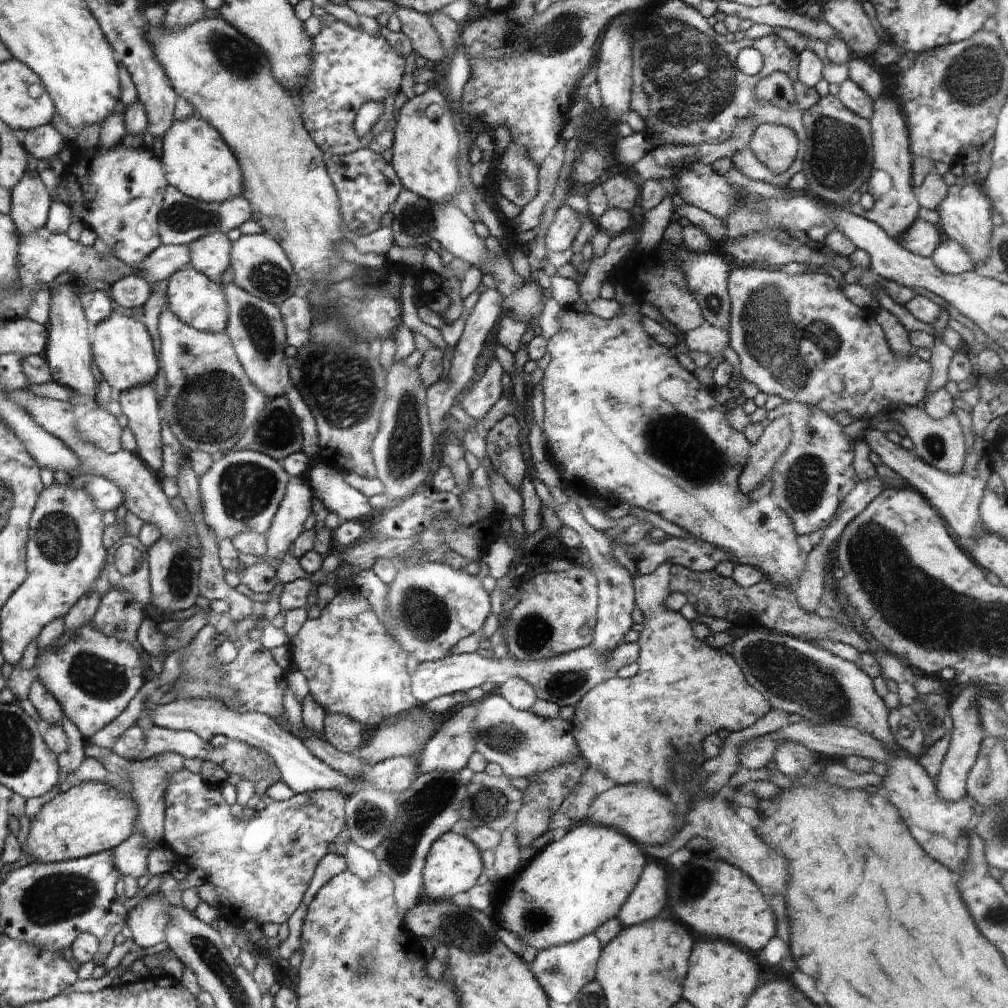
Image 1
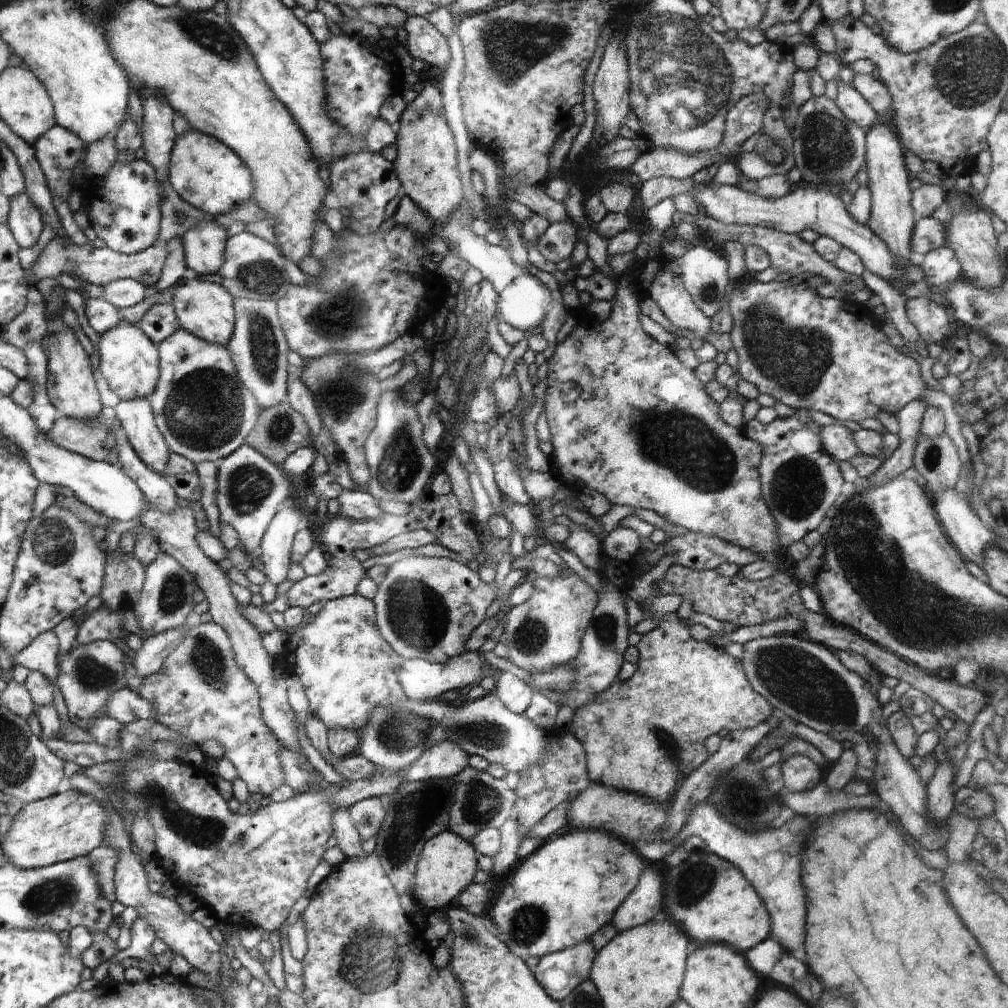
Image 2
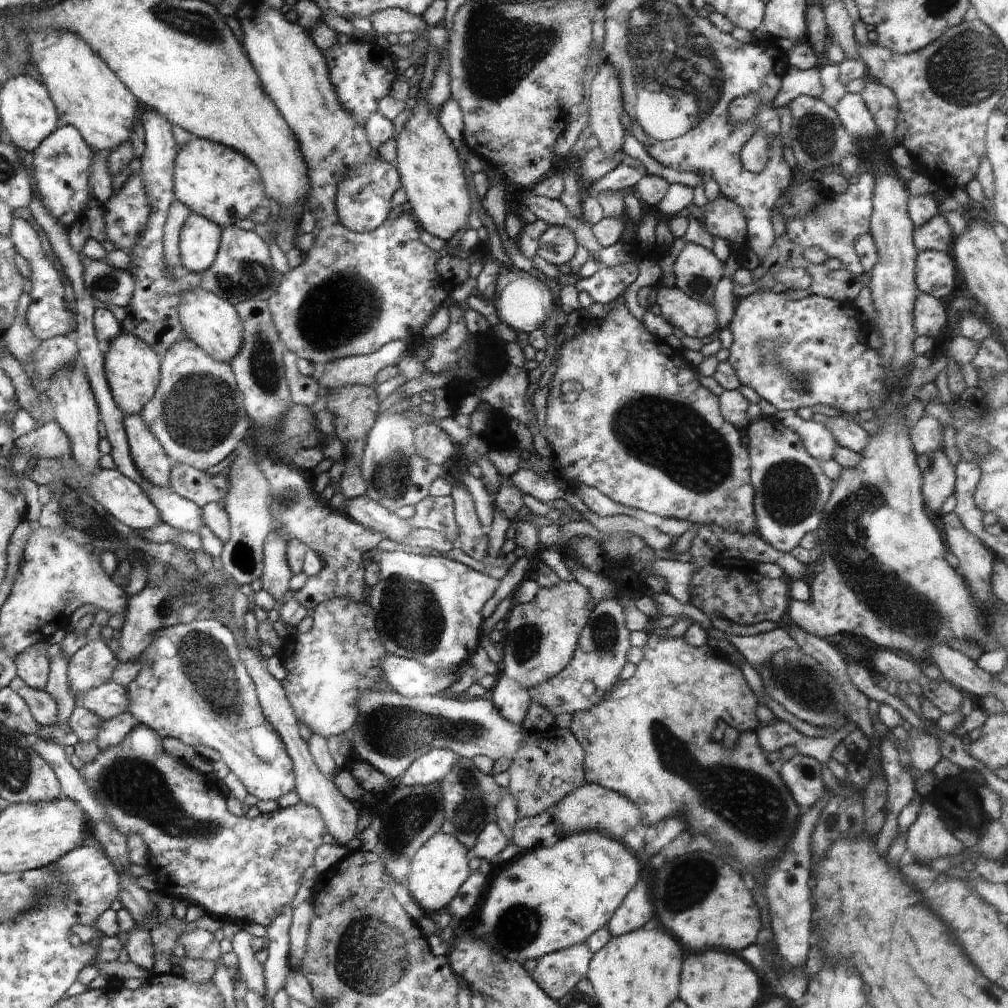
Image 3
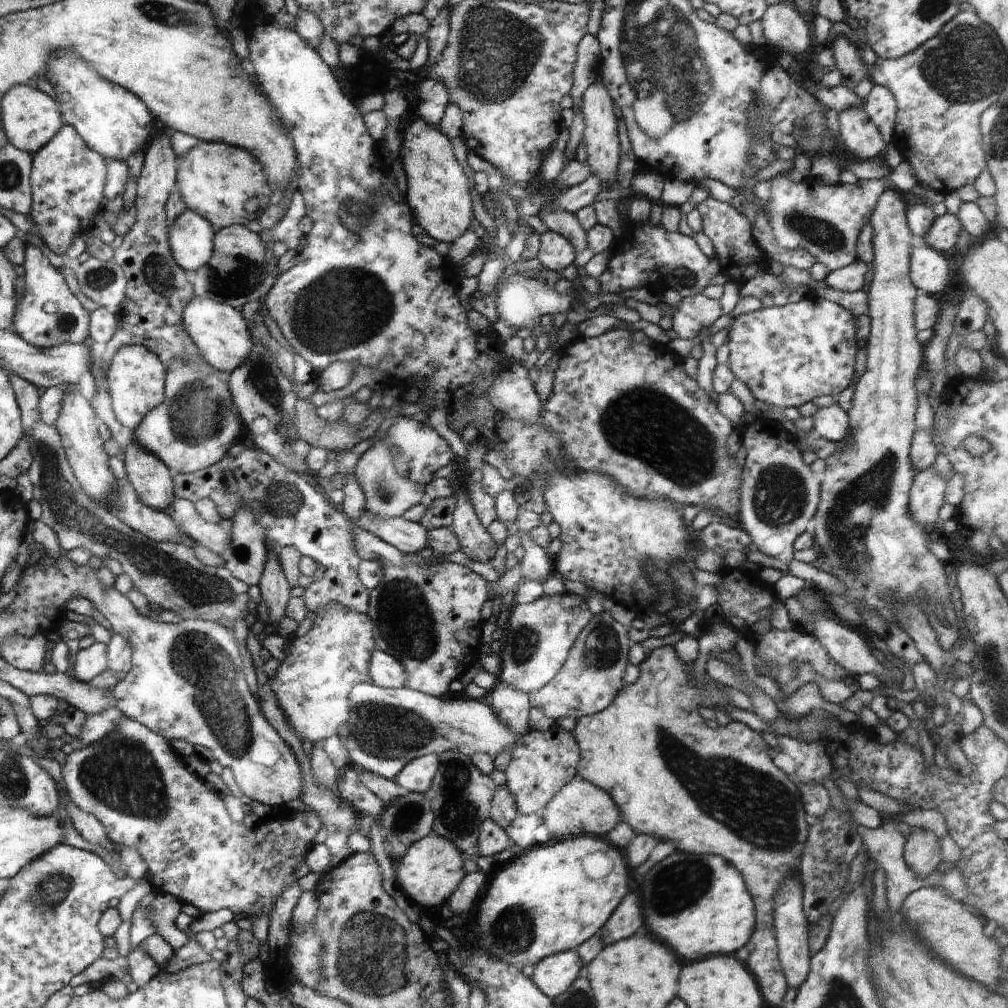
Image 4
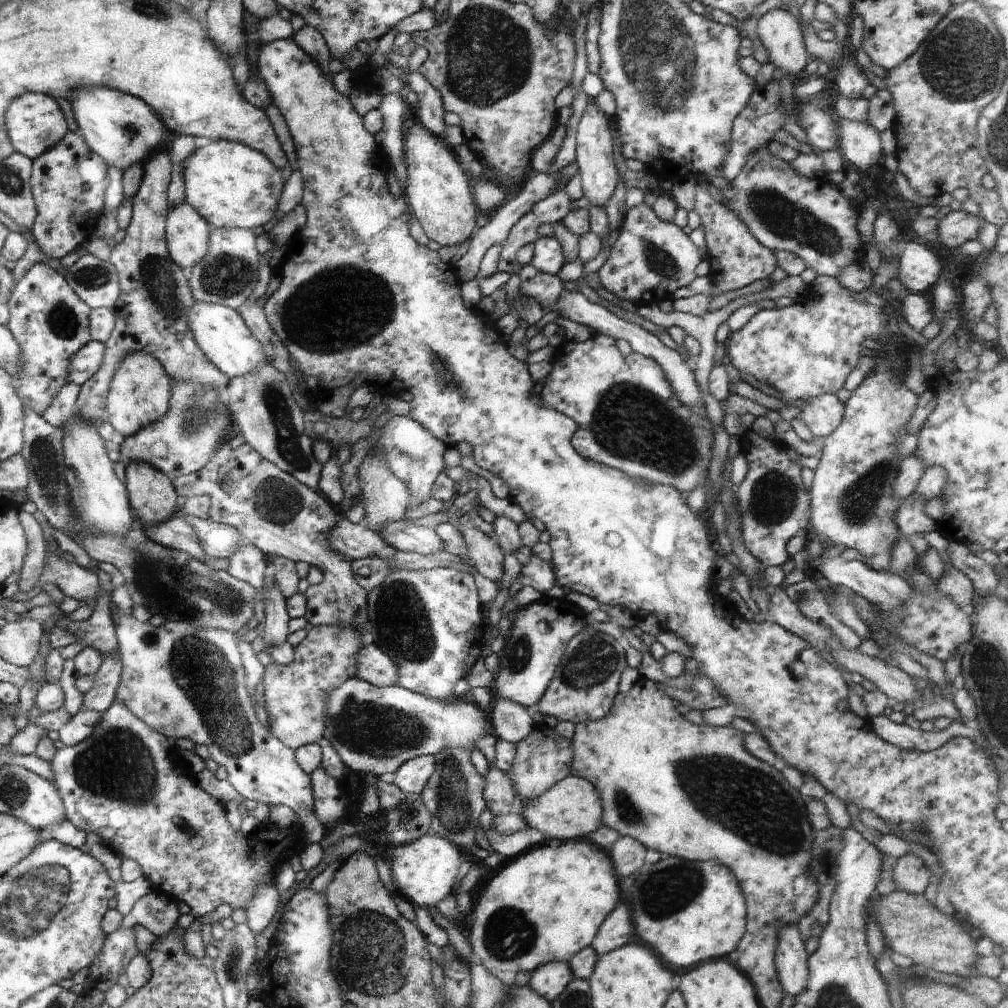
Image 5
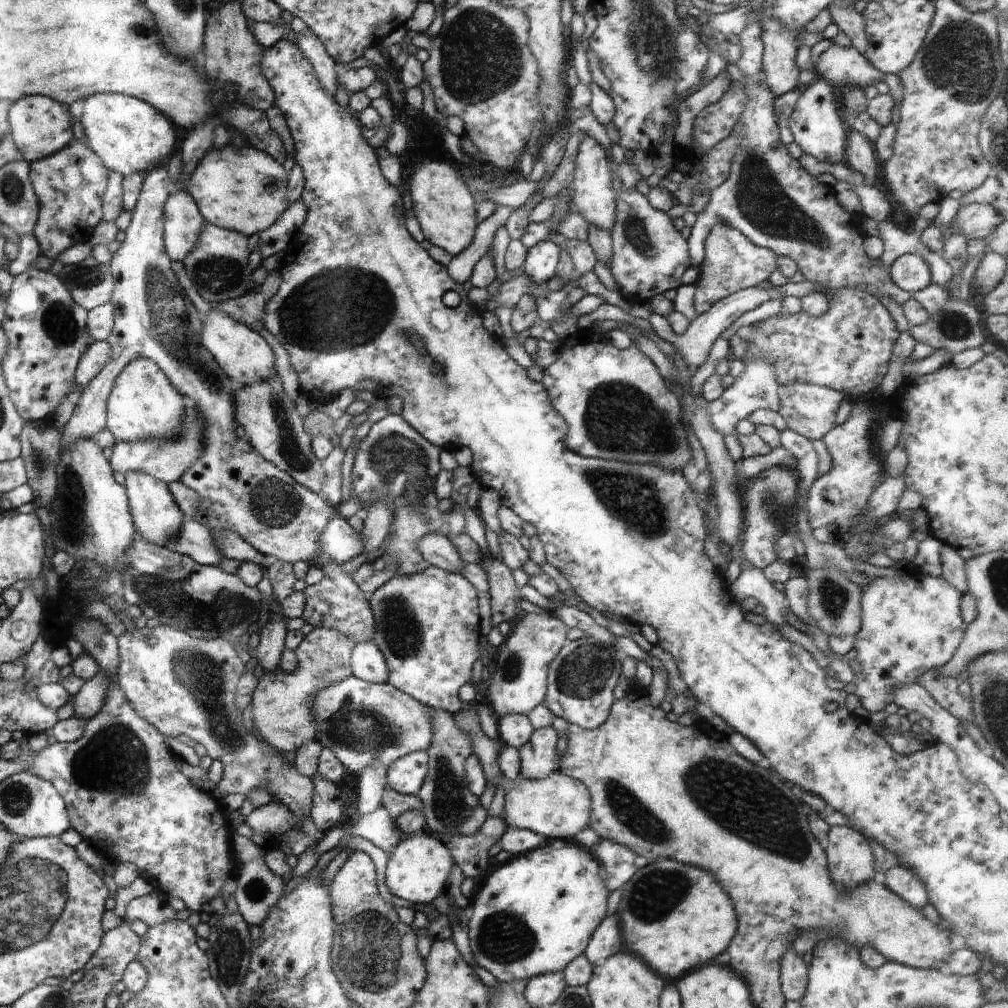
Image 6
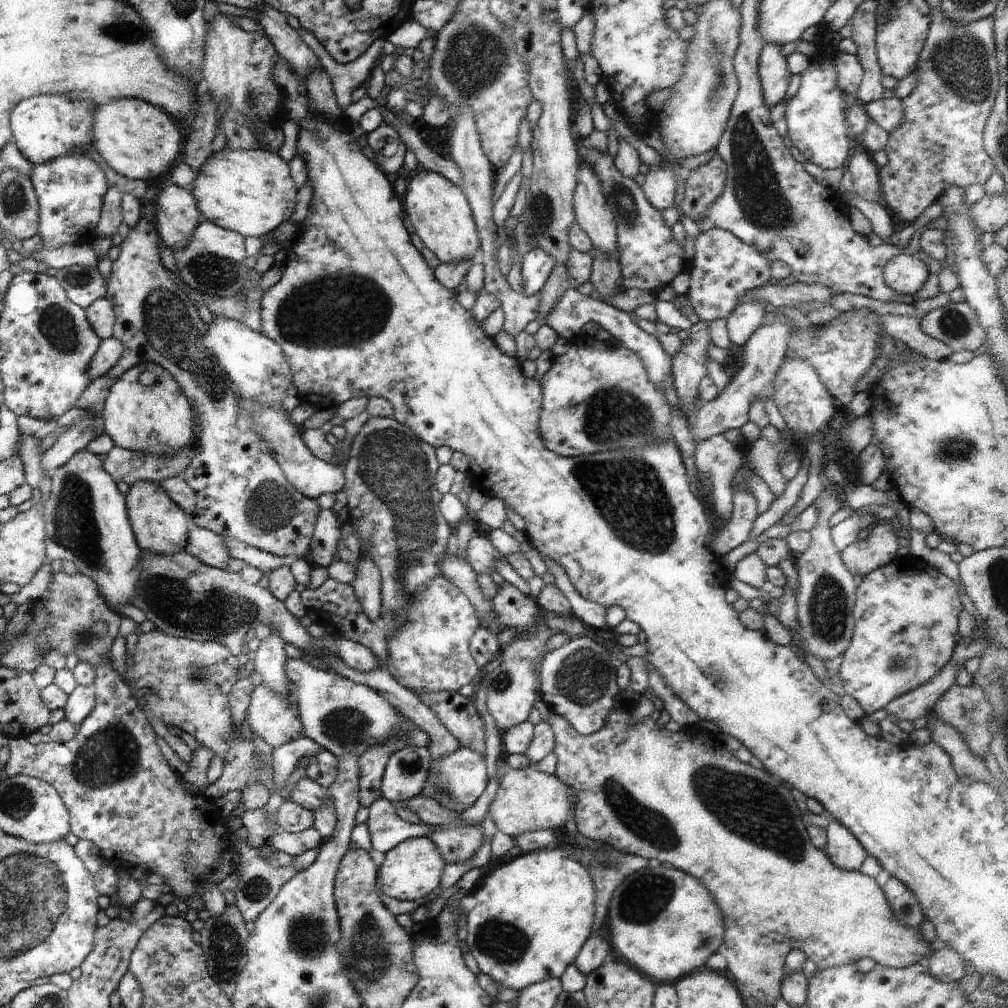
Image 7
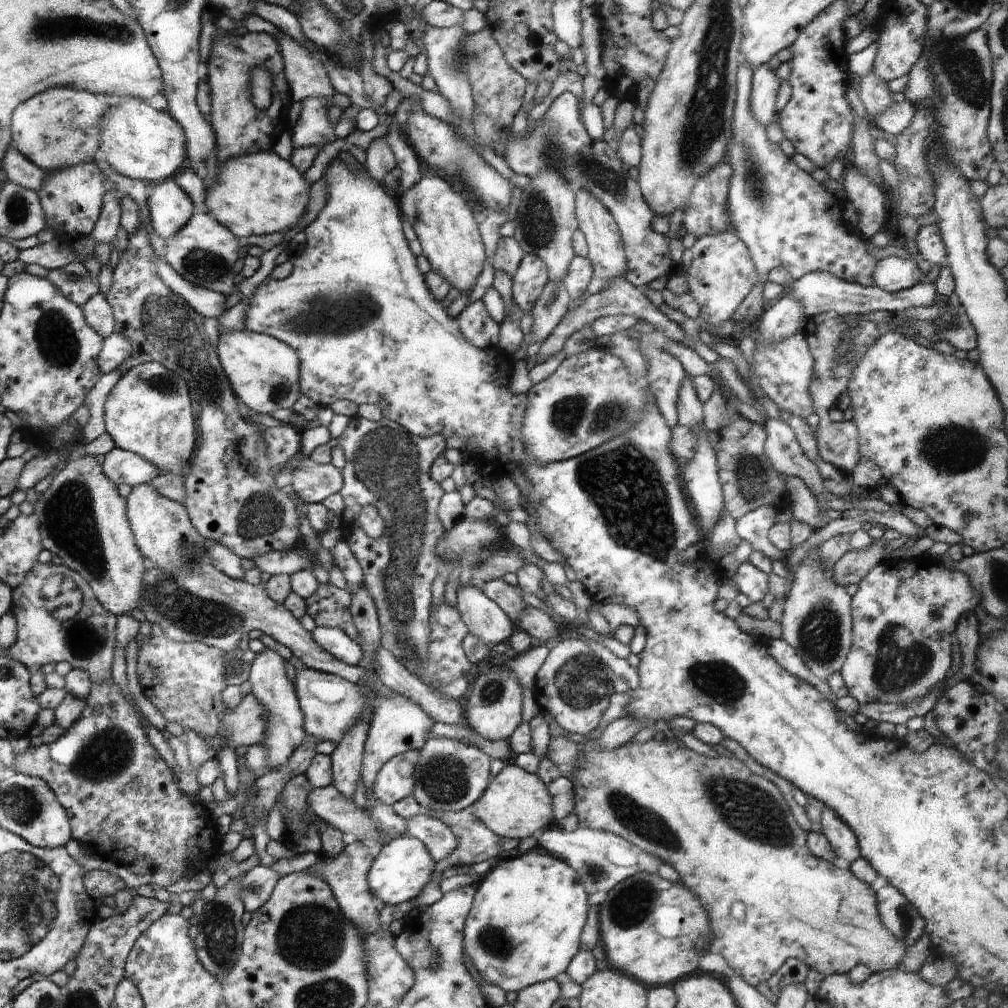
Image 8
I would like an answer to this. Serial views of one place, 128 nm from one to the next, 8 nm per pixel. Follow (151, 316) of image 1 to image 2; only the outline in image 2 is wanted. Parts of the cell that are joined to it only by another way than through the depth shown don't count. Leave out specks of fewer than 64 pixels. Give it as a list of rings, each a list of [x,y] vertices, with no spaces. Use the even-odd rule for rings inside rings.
[[[174,236],[170,242],[166,243],[166,250],[168,250],[166,262],[164,262],[162,274],[157,280],[157,284],[154,286],[154,292],[158,293],[161,293],[166,289],[168,290],[189,274],[185,263],[185,254],[181,238]]]

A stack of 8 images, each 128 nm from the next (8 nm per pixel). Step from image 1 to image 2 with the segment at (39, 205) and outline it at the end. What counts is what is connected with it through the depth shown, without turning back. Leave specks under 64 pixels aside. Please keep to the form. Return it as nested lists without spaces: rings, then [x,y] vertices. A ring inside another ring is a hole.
[[[26,190],[9,200],[7,224],[20,248],[30,248],[36,244],[44,228],[44,218],[38,206],[34,206],[34,202],[30,200]]]

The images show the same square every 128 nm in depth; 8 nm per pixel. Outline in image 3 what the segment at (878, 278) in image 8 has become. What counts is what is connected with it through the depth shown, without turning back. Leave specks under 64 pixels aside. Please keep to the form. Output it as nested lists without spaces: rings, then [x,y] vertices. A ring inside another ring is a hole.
[[[923,250],[916,257],[916,284],[920,293],[944,298],[954,290],[956,263],[946,252]]]

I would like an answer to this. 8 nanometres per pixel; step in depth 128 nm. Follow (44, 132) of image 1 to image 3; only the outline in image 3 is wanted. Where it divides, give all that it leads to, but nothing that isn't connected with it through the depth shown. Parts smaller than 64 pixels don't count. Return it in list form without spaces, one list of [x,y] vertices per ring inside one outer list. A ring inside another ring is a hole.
[[[72,125],[58,127],[42,141],[38,149],[33,151],[34,180],[42,204],[66,228],[78,220],[82,208],[92,198],[90,168],[94,162],[94,154],[95,152],[88,148],[88,143],[82,138],[81,131]]]

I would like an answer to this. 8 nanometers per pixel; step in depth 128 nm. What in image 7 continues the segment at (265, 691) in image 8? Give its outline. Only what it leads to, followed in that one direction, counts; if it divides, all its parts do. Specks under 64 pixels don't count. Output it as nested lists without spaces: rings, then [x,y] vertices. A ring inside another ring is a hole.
[[[271,632],[262,639],[254,654],[254,671],[258,672],[262,682],[274,694],[286,694],[289,678],[284,672],[287,656],[284,651],[285,642],[278,632]]]

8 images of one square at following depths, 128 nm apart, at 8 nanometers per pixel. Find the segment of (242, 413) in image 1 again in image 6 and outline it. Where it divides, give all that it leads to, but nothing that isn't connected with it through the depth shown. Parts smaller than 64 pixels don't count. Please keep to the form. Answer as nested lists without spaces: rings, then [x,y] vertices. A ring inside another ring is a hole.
[[[186,399],[182,426],[179,427],[179,430],[175,430],[174,436],[171,438],[160,438],[160,440],[152,438],[152,440],[138,440],[138,442],[115,443],[114,448],[112,448],[112,458],[109,460],[114,472],[120,472],[120,474],[144,472],[144,474],[150,474],[150,476],[154,476],[154,478],[158,478],[158,480],[168,484],[180,479],[190,468],[190,464],[200,456],[200,430],[204,430],[200,420],[190,410],[190,404],[193,403],[191,401],[188,402],[188,400]]]

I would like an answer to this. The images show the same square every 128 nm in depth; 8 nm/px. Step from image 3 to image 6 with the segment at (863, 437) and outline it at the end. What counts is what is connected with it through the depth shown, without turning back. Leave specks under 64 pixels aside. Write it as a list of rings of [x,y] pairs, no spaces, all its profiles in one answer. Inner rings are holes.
[[[798,380],[785,387],[782,395],[779,395],[780,408],[777,411],[786,420],[787,428],[811,441],[824,438],[824,435],[835,426],[836,411],[845,395],[831,388],[812,386]]]

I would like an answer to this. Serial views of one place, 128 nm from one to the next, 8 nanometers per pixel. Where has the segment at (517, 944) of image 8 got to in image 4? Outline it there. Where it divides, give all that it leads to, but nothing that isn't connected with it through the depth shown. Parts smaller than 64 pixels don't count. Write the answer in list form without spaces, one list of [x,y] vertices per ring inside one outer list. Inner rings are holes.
[[[591,835],[575,836],[553,840],[548,844],[535,844],[518,854],[514,862],[510,860],[503,866],[504,870],[498,866],[496,878],[491,880],[490,888],[486,892],[486,898],[482,900],[482,910],[480,910],[480,916],[478,916],[478,924],[480,924],[480,930],[484,934],[484,948],[486,948],[489,956],[491,955],[495,960],[506,965],[514,966],[518,970],[522,970],[523,967],[530,964],[536,965],[548,955],[577,949],[583,942],[599,933],[599,930],[606,924],[607,918],[610,918],[610,915],[616,910],[622,899],[630,892],[632,869],[629,867],[622,850],[602,837],[592,837]]]

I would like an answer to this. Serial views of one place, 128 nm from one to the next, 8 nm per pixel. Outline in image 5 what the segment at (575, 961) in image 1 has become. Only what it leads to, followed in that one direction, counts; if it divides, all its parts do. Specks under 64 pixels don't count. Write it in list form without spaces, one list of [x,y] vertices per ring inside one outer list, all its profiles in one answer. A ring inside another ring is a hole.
[[[554,960],[554,962],[542,964],[533,970],[528,985],[536,994],[552,1001],[554,998],[558,998],[559,994],[562,994],[573,978],[568,961]]]

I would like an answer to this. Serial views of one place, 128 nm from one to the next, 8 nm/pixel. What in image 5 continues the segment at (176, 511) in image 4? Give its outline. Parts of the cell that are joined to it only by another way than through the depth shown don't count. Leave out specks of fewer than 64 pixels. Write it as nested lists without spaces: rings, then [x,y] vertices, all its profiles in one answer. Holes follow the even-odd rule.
[[[182,514],[198,531],[202,548],[212,558],[228,558],[240,544],[240,531],[233,526]]]

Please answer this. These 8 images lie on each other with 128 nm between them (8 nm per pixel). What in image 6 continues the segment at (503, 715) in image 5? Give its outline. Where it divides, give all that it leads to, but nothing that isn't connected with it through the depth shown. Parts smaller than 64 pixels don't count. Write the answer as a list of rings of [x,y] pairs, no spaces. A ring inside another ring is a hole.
[[[506,714],[497,718],[498,741],[505,746],[522,748],[533,732],[532,723],[524,714]]]

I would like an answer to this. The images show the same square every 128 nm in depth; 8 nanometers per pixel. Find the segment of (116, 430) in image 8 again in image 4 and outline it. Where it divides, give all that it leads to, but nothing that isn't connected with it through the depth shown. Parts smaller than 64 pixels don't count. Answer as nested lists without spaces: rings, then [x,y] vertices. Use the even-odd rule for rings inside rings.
[[[127,345],[114,356],[104,382],[111,399],[112,411],[124,429],[136,429],[146,414],[164,402],[166,374],[167,368],[144,346]]]

